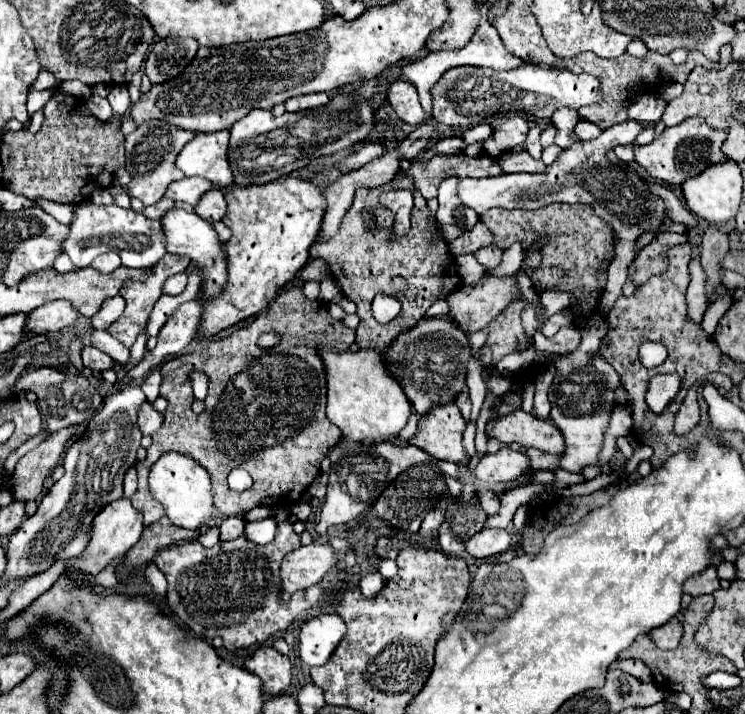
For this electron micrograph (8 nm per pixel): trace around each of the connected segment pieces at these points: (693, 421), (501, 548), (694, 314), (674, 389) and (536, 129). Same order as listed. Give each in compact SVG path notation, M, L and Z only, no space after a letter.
M692 386L688 396L684 398L684 404L682 404L680 412L676 414L674 432L684 434L684 432L692 430L698 422L700 422L700 412L698 412L698 400L696 400L696 386Z
M484 528L470 538L466 544L466 552L474 558L492 558L496 554L506 552L512 546L512 534L508 530Z
M691 260L689 263L690 283L686 291L686 300L688 302L688 316L692 322L700 324L708 308L705 297L706 274L700 268L700 260Z
M676 374L656 375L649 381L646 404L654 413L661 413L680 392L682 378Z
M532 126L530 132L528 132L528 138L526 138L526 148L528 148L528 154L532 158L540 158L542 154L542 146L540 146L540 134L542 134L542 128L540 126Z

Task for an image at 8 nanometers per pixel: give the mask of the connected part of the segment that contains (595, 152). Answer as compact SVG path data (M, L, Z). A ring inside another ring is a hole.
M626 120L620 122L600 134L600 138L590 142L574 144L554 160L554 164L546 166L542 174L504 174L498 178L462 178L458 186L458 198L464 206L472 208L476 214L484 214L488 208L528 208L536 210L550 202L566 202L566 204L592 204L596 214L604 218L614 228L614 260L616 268L626 268L634 262L634 242L646 230L656 230L664 220L664 202L648 192L644 182L638 176L626 176L624 168L616 168L606 162L606 150L622 144L634 142L634 138L646 128L646 122Z

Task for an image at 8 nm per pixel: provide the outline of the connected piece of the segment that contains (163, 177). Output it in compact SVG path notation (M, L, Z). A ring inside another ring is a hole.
M146 122L142 126L138 126L132 134L126 136L126 170L130 172L132 180L128 184L128 196L130 198L138 198L144 202L144 206L156 204L170 182L184 178L184 174L174 166L174 160L178 156L178 152L184 148L184 144L188 140L192 140L196 136L196 132L188 132L188 130L180 130L176 126L164 124L164 122Z

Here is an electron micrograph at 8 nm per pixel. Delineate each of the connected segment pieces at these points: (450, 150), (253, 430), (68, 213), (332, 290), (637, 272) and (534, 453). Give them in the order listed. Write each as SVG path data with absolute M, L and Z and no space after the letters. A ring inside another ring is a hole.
M452 136L452 138L442 138L438 140L428 152L426 156L434 156L434 154L460 154L464 152L466 142L460 136Z
M296 286L282 292L282 300L278 298L272 302L270 310L258 314L250 324L230 332L228 336L214 336L212 340L202 340L200 348L172 358L162 364L162 384L160 396L168 400L168 408L164 412L164 422L158 432L152 434L152 446L148 448L146 460L136 464L138 470L138 490L130 498L132 506L144 514L144 526L158 522L166 516L166 510L156 502L148 490L148 472L152 464L166 452L178 452L190 456L200 466L204 466L212 478L216 510L224 516L240 516L242 512L254 506L270 506L270 508L290 508L292 504L300 502L302 496L308 492L314 478L320 474L320 462L328 456L330 448L342 438L340 430L328 420L326 416L326 366L322 362L322 352L346 352L348 346L354 342L356 330L348 328L340 320L326 320L324 324L316 326L314 332L298 330L296 316L292 316L292 306L296 310ZM276 330L280 334L280 344L274 348L260 348L258 336L262 332ZM242 356L254 356L254 372L242 372ZM192 372L204 372L208 376L208 396L206 396L206 410L202 414L192 412ZM232 468L244 468L254 478L254 486L250 492L232 492L226 484L226 476Z
M36 200L40 208L44 208L50 216L54 216L58 222L70 224L74 218L74 206L66 206L66 204L58 204L58 202L50 202L50 200Z
M324 280L324 282L320 284L320 296L318 296L318 300L320 300L320 302L330 302L338 292L340 292L340 290L338 290L338 286L336 286L334 280Z
M660 234L652 244L648 244L640 256L636 258L636 262L630 266L628 270L628 276L634 280L634 284L642 284L646 282L652 274L658 274L666 268L666 260L664 260L664 252L674 246L674 244L682 244L686 242L686 236L684 234Z
M526 450L526 454L528 454L534 470L550 470L550 472L554 472L558 468L559 458L552 456L552 454L544 454L540 450Z

